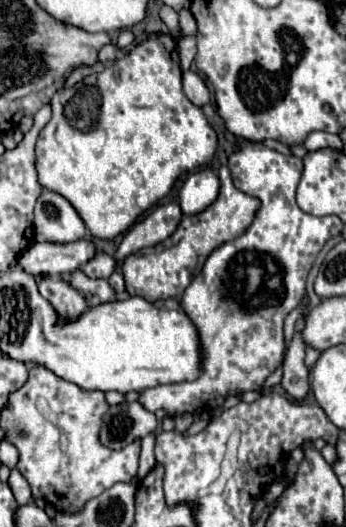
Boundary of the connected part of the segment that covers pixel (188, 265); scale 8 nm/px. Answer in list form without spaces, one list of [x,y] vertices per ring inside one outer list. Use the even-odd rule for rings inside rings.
[[[229,166],[219,168],[219,180],[221,180],[219,198],[209,206],[209,212],[203,210],[201,214],[195,216],[183,216],[179,228],[175,230],[173,236],[169,236],[165,244],[139,250],[123,260],[121,272],[125,276],[125,286],[131,296],[141,296],[149,302],[179,298],[191,284],[191,280],[201,272],[209,254],[221,244],[241,236],[251,226],[261,202],[235,188],[233,178],[229,174]]]

